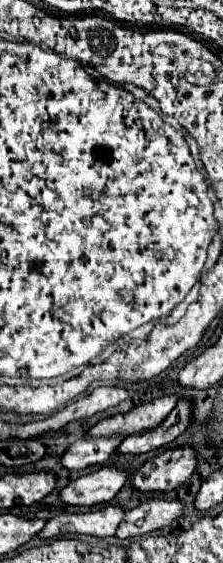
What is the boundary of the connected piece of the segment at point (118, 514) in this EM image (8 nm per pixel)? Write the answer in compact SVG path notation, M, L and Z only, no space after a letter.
M109 505L101 511L91 513L63 513L47 521L47 525L39 531L41 539L59 537L67 533L77 535L93 535L93 537L111 537L121 523L125 511L119 505Z

